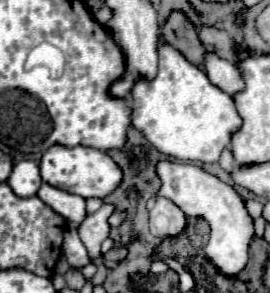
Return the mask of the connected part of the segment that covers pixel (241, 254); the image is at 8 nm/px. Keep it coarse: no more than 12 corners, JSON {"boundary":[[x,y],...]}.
{"boundary":[[158,161],[162,195],[210,225],[206,255],[230,277],[248,263],[244,197],[202,167]]}

